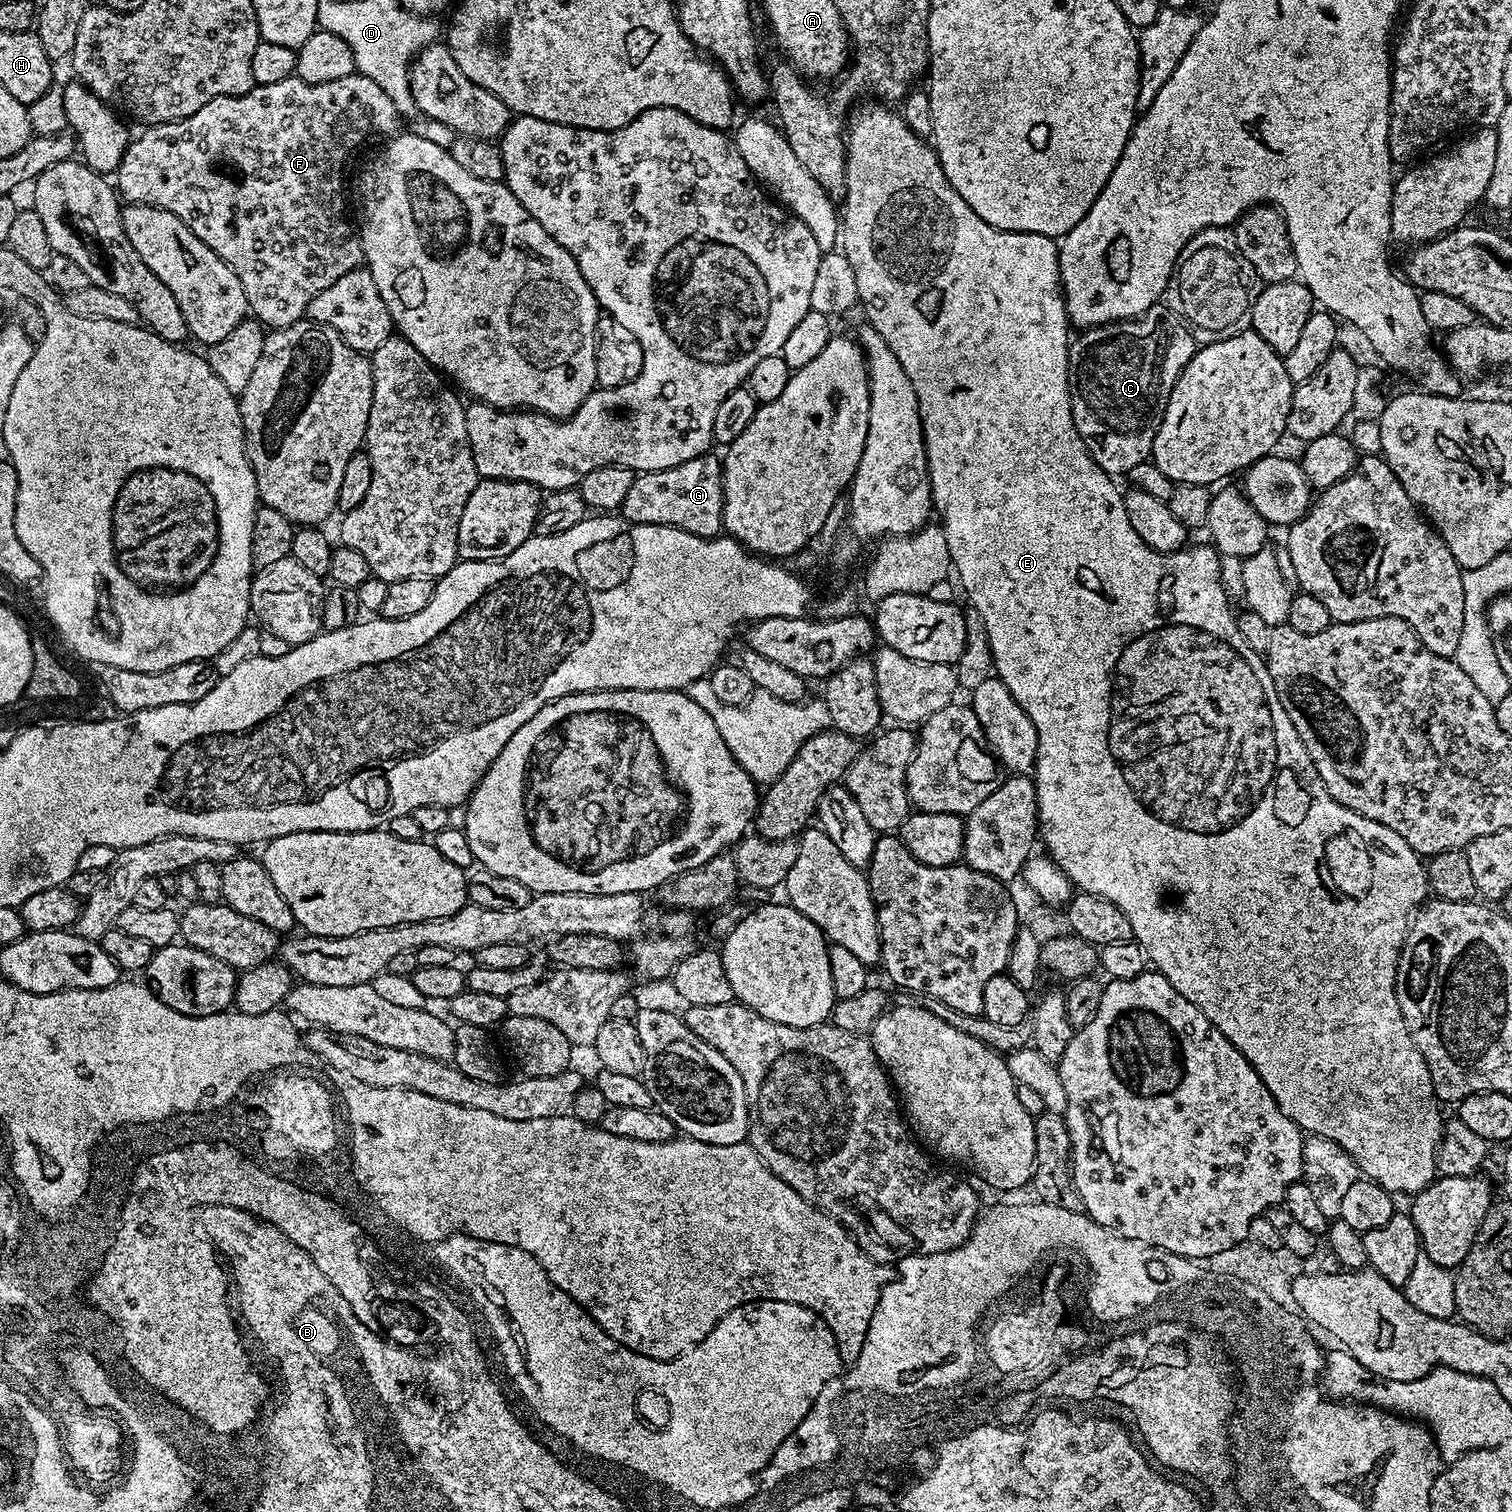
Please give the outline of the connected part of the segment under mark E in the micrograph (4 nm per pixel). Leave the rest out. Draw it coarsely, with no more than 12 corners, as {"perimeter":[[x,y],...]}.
{"perimeter":[[884,102],[842,251],[1073,889],[1385,1191],[1425,861],[1076,433],[1051,236]]}

